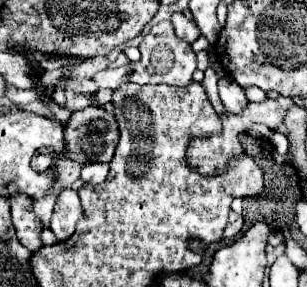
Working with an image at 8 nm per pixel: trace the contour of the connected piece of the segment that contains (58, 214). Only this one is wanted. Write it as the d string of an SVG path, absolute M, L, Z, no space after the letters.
M73 189L61 191L61 195L55 203L53 219L51 219L51 231L55 233L57 241L69 239L69 235L73 235L75 225L81 217L83 217L83 211L81 211L77 191L73 191Z

